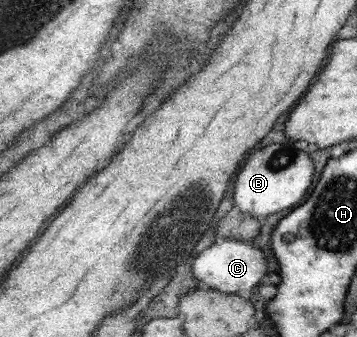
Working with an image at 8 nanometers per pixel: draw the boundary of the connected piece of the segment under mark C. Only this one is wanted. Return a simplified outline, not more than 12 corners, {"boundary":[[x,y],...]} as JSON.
{"boundary":[[217,241],[192,273],[210,289],[248,294],[267,277],[251,242]]}

